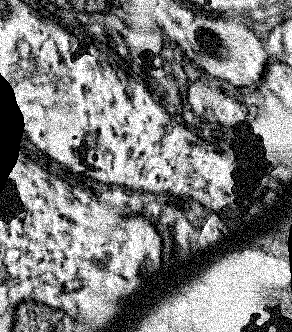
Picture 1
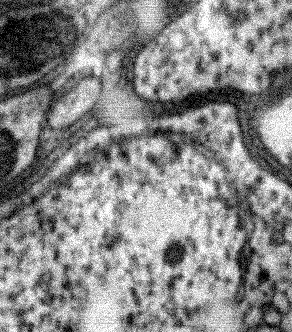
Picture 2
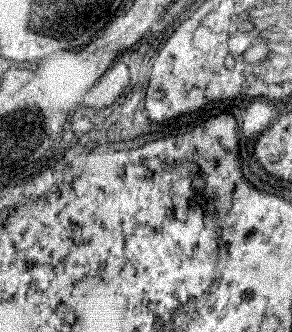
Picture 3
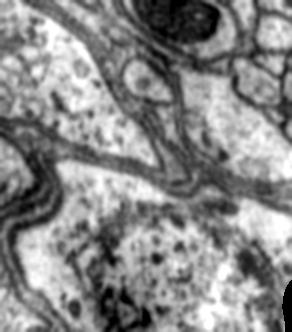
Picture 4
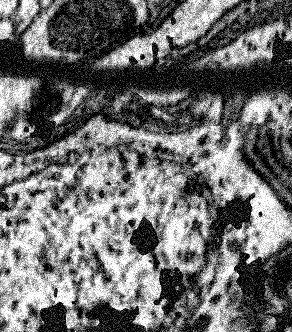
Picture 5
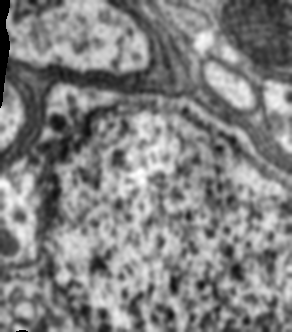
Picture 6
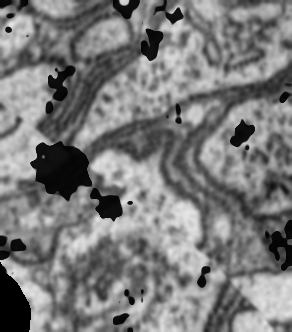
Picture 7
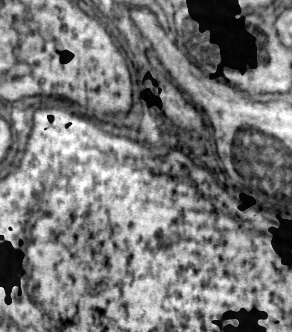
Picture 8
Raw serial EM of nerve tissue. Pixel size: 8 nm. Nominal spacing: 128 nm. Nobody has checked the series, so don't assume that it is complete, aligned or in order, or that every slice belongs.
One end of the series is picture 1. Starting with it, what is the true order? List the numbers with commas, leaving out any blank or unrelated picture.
1, 7, 4, 5, 3, 8, 2, 6

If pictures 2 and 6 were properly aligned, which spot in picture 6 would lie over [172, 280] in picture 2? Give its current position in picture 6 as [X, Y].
[129, 260]

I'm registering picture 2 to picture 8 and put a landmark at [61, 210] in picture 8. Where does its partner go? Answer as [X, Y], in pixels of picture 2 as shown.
[196, 206]

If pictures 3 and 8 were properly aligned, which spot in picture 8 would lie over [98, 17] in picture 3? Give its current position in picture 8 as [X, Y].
[189, 34]

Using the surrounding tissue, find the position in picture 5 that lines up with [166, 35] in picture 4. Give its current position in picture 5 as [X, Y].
[105, 37]

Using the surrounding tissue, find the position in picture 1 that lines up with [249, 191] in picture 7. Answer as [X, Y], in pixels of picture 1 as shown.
[77, 276]

